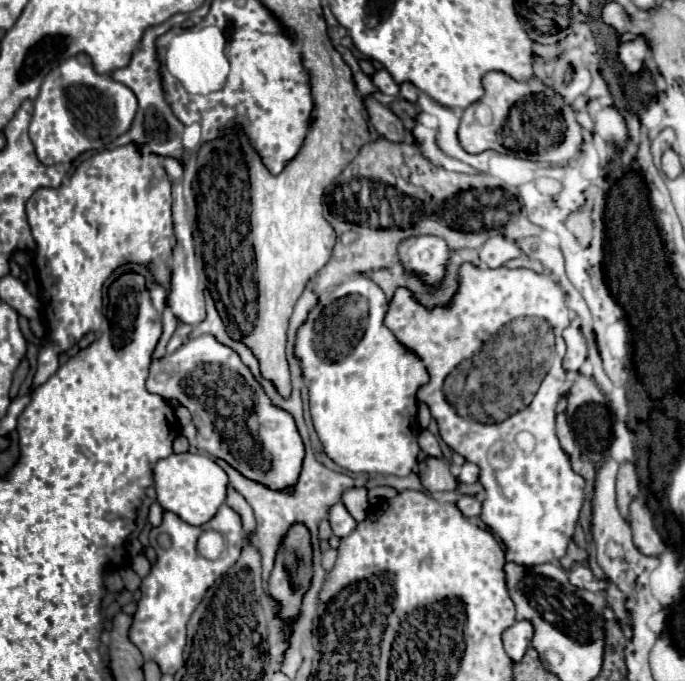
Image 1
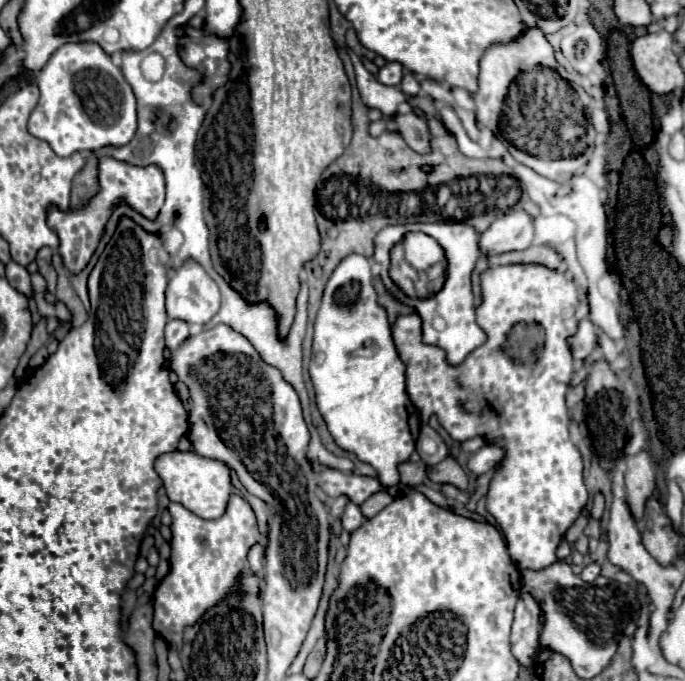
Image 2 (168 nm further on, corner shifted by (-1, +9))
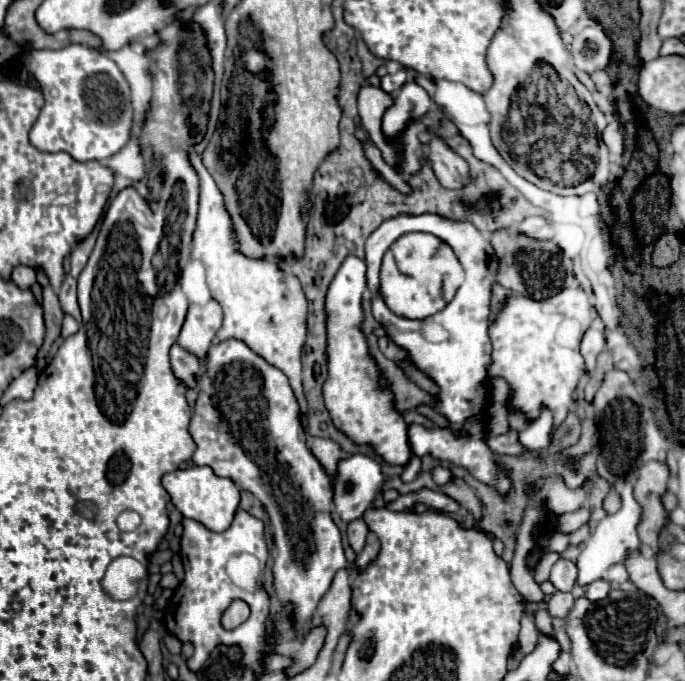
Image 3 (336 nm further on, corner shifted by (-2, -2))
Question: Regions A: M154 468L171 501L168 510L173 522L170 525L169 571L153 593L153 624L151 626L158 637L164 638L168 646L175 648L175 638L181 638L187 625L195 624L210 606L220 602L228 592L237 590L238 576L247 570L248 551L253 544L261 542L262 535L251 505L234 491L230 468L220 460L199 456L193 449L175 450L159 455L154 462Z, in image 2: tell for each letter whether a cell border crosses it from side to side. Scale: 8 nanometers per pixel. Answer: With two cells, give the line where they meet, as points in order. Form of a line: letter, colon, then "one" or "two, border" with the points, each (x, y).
A: two, border (234, 491), (229, 495), (224, 511), (216, 518), (200, 517), (177, 501), (171, 502)

